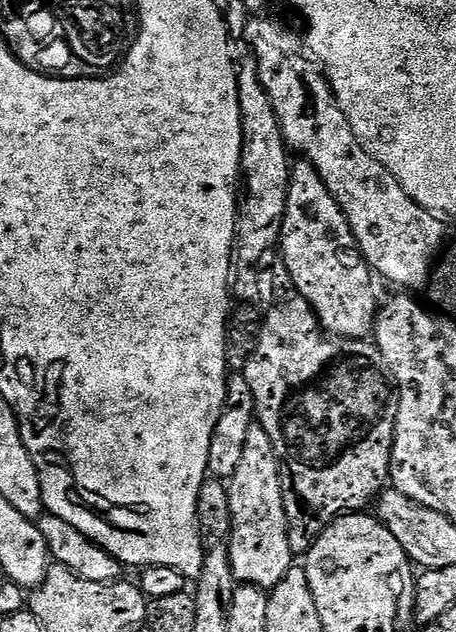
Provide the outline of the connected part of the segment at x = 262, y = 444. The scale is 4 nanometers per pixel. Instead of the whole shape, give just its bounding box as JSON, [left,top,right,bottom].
[226,424,294,592]

